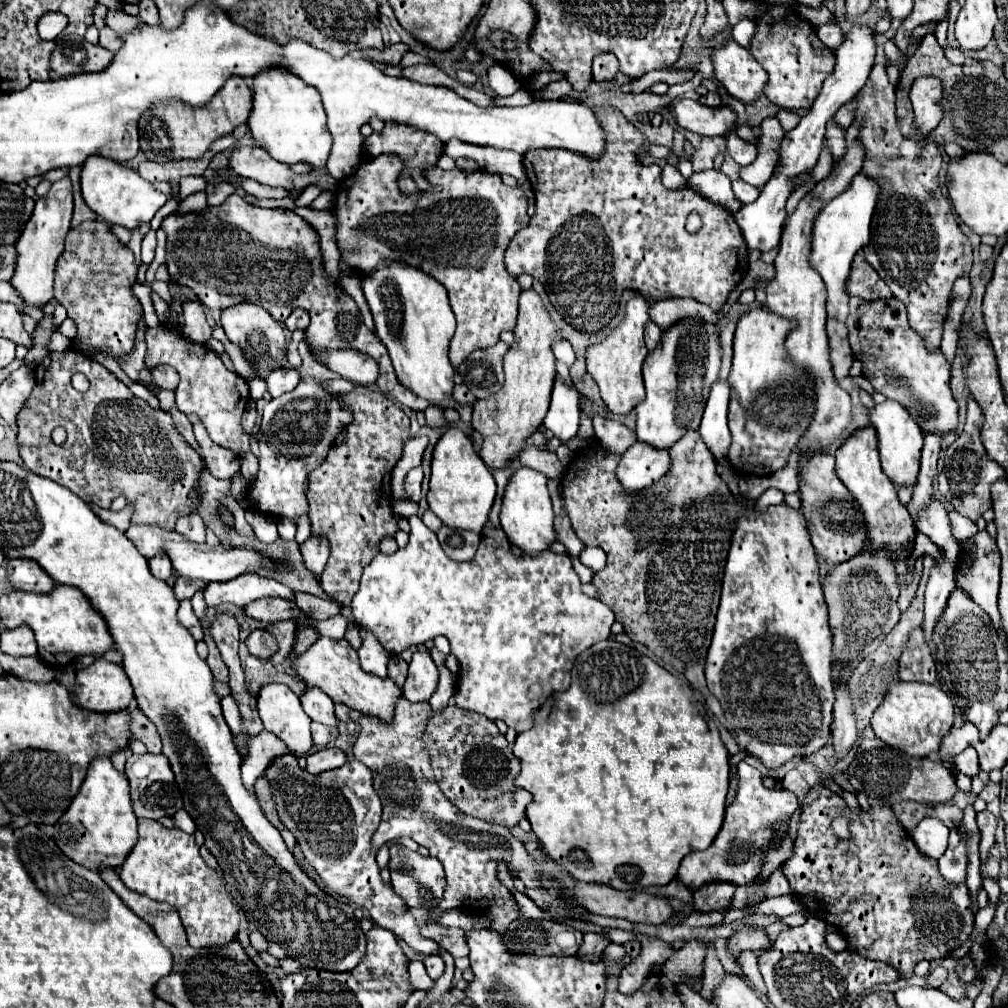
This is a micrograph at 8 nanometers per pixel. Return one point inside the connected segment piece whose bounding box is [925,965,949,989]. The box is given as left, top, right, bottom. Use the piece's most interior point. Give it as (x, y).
(939, 974)

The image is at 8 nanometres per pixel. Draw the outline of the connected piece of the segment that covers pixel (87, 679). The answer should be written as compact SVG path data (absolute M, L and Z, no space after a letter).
M97 659L89 667L77 671L73 699L83 709L113 713L129 707L133 689L121 665Z

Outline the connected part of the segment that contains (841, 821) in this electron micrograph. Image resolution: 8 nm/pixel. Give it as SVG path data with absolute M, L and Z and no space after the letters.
M837 815L831 821L831 829L833 829L833 833L835 833L837 839L847 841L851 837L851 833L849 833L849 817L847 815Z

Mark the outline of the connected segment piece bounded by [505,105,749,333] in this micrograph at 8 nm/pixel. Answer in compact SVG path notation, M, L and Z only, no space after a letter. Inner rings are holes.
M605 105L605 107L593 107L593 113L605 133L605 149L601 153L601 157L597 159L591 159L591 157L583 157L579 153L573 153L569 149L537 149L537 151L529 151L523 155L523 167L525 167L525 173L527 173L527 179L533 187L533 193L535 193L535 215L531 217L529 225L523 227L521 231L517 231L517 235L511 239L509 247L507 247L507 253L505 253L505 267L509 269L511 275L519 277L521 273L529 273L533 275L535 279L539 279L543 285L545 285L545 291L549 293L549 299L551 303L555 305L555 309L561 313L561 317L571 323L573 327L577 329L583 329L583 331L599 331L601 327L605 327L617 313L617 305L619 305L619 297L625 289L633 289L633 291L639 291L647 301L659 301L659 299L665 299L665 297L689 297L689 299L695 299L699 303L705 303L709 305L715 313L721 311L721 307L727 303L729 299L729 293L737 287L737 283L743 281L743 275L747 271L747 245L741 237L741 231L739 231L739 225L735 223L733 215L721 207L721 205L715 205L713 201L709 199L703 199L695 189L689 189L689 187L681 187L681 189L665 189L661 185L661 167L657 165L649 165L645 167L643 163L637 163L637 155L639 151L643 151L645 147L649 147L649 141L645 139L645 135L633 125L633 123L627 123L627 119L623 117L623 113L611 105ZM697 211L701 217L703 217L703 229L699 229L697 233L689 233L685 229L685 221L689 217L689 213Z

